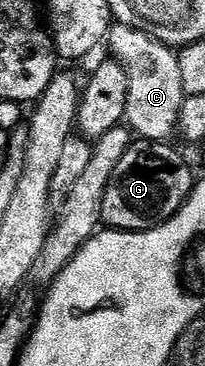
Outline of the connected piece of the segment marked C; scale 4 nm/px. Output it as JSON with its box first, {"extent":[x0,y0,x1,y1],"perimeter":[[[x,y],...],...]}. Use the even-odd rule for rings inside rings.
{"extent":[108,24,188,142],"perimeter":[[[123,24],[111,25],[108,45],[113,61],[126,69],[128,100],[126,101],[125,125],[139,139],[147,142],[166,142],[169,134],[175,133],[180,122],[182,104],[188,95],[180,80],[178,54],[160,43],[146,30]],[[138,133],[138,134],[137,134]]]}

